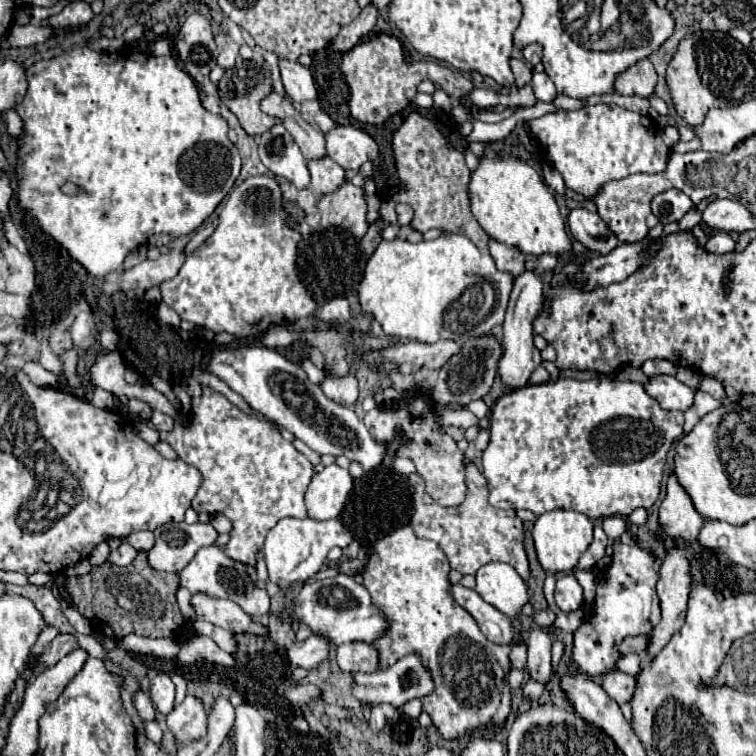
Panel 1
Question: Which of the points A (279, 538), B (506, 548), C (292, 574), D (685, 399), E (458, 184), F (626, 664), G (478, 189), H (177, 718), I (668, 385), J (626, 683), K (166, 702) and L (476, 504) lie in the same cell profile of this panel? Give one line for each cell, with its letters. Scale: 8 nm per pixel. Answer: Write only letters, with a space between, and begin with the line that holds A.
A C
B L
D I
E
F
G
H
J
K

